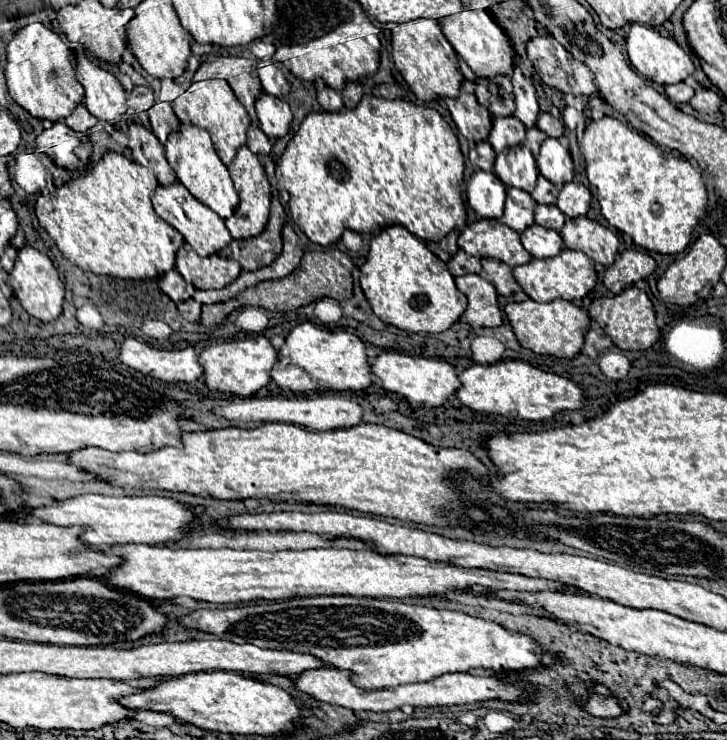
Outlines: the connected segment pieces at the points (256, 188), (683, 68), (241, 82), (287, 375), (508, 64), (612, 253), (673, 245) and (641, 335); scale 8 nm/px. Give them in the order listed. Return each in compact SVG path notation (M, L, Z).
M244 145L234 155L232 163L228 165L228 171L230 171L234 187L240 195L240 205L238 205L238 211L234 211L234 215L226 221L226 227L228 227L228 231L232 233L234 239L256 237L264 231L266 221L268 221L268 209L270 209L270 183L266 179L264 167L260 165L258 157Z
M632 25L630 33L626 37L626 49L628 49L628 59L630 63L650 81L660 83L660 85L670 85L670 83L682 83L688 75L694 73L694 63L690 55L684 53L684 49L670 37L662 37L656 29L646 27L646 25Z
M206 57L200 65L200 69L194 73L194 81L202 79L224 79L248 111L252 119L256 119L254 101L262 93L262 85L256 73L256 59L244 59L244 57Z
M302 323L290 331L284 347L280 349L280 359L288 363L278 363L272 369L272 379L282 391L310 393L310 391L362 391L372 385L372 369L368 365L366 345L360 337L350 331L326 331L314 323Z
M464 9L456 15L440 19L442 33L454 47L454 51L470 65L470 69L478 77L496 77L496 75L512 75L512 59L514 49L510 45L510 39L506 33L492 21L492 17L486 11L472 11Z
M588 217L566 219L560 235L568 249L584 251L594 263L612 265L618 253L618 237L604 225L590 221Z
M614 117L592 121L580 143L586 162L590 193L598 199L604 219L628 233L638 247L654 253L682 253L706 209L706 185L696 167L680 157L664 157L662 151Z
M628 287L620 295L614 297L598 297L590 303L588 315L604 327L604 331L612 337L612 341L622 349L622 351L640 351L652 347L660 339L660 331L656 325L654 317L654 307L648 299L648 295L638 289L638 287Z

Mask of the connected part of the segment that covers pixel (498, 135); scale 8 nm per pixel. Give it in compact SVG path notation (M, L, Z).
M514 115L492 119L492 131L488 135L488 141L496 153L500 153L504 147L524 143L524 137L526 137L526 127Z

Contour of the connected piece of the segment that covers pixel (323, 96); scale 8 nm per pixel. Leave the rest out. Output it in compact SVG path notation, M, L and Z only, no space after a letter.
M316 81L316 89L318 89L318 103L322 105L324 111L342 111L344 109L342 97L336 89L328 87L322 81Z

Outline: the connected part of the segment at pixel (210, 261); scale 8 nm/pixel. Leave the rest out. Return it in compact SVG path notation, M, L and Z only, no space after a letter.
M188 245L178 249L176 269L196 289L222 289L242 273L242 267L236 263L236 259L218 255L202 259Z

